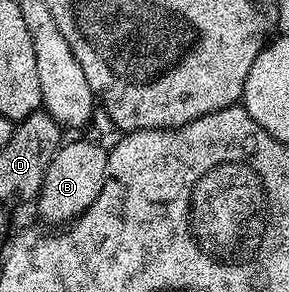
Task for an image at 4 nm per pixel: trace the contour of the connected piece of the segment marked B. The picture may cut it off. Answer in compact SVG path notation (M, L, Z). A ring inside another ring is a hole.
M69 141L60 144L59 150L55 152L45 171L43 186L39 188L37 206L39 205L39 217L43 221L63 221L59 223L74 221L91 206L93 199L97 199L97 195L101 195L101 187L105 183L108 150L102 149L95 141Z

